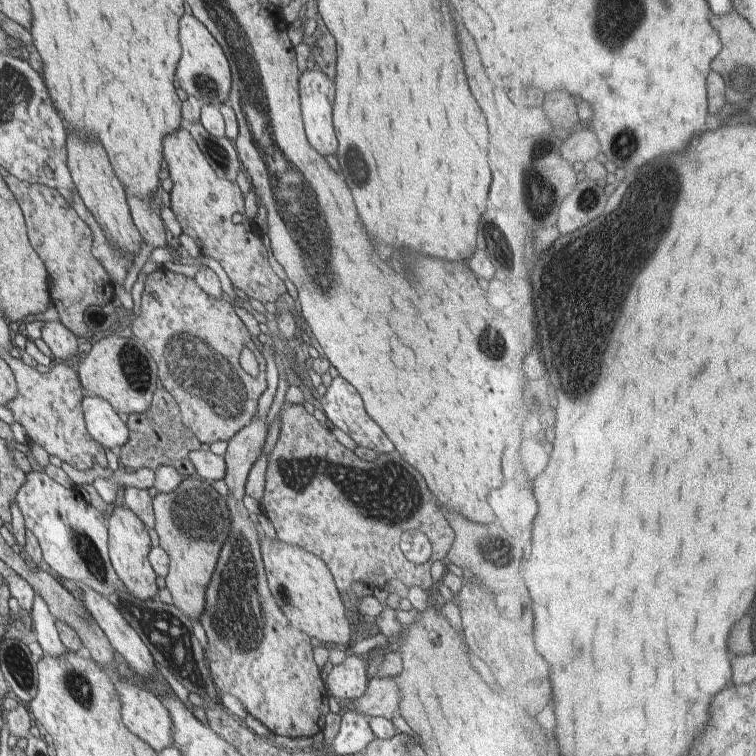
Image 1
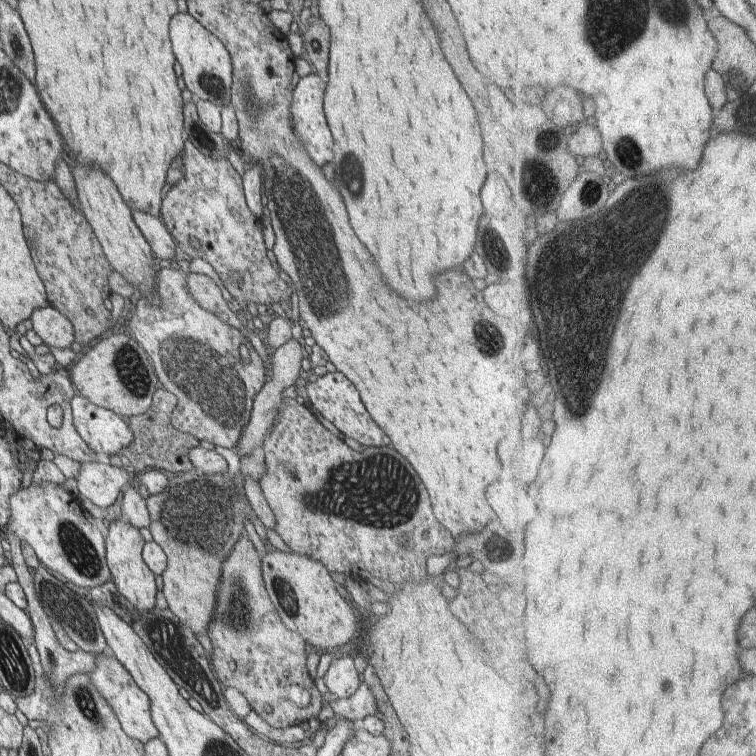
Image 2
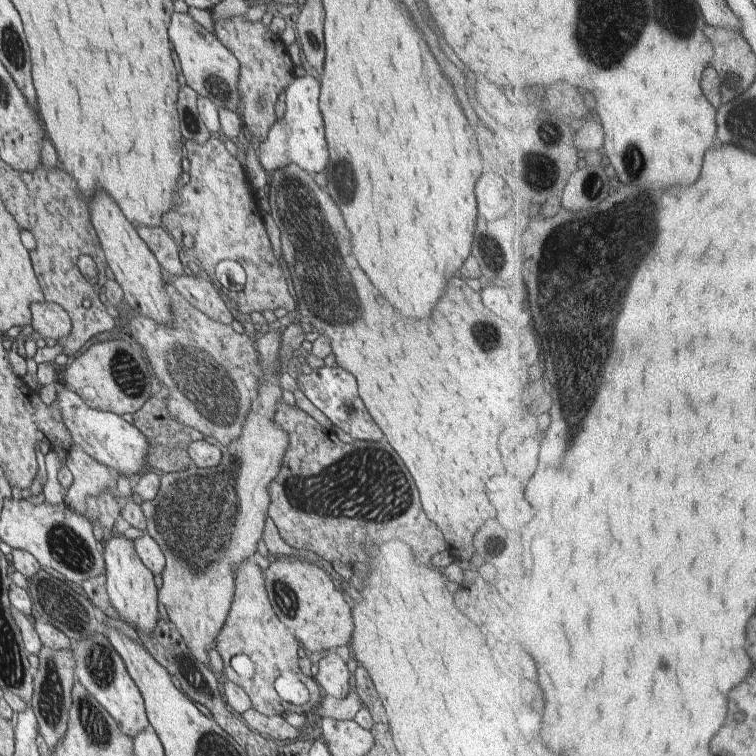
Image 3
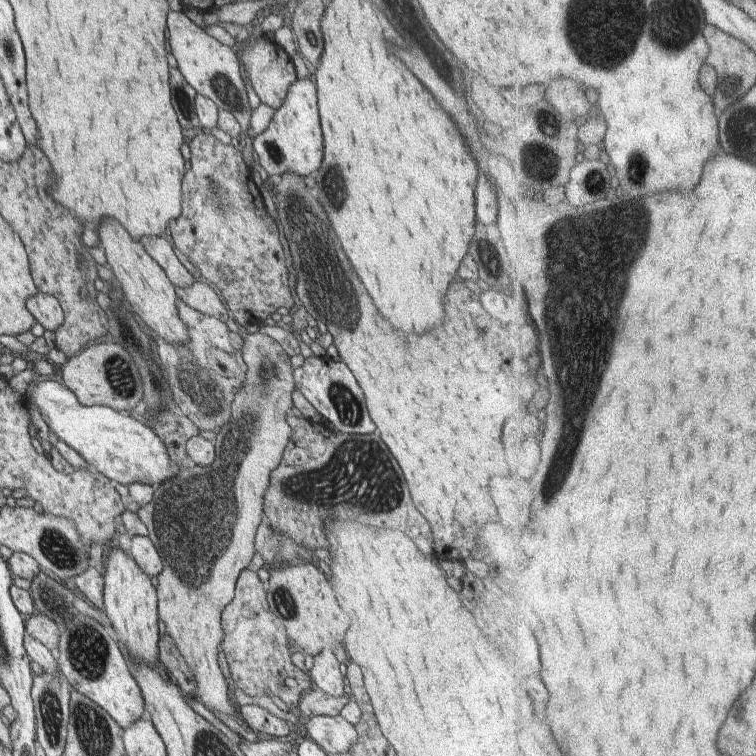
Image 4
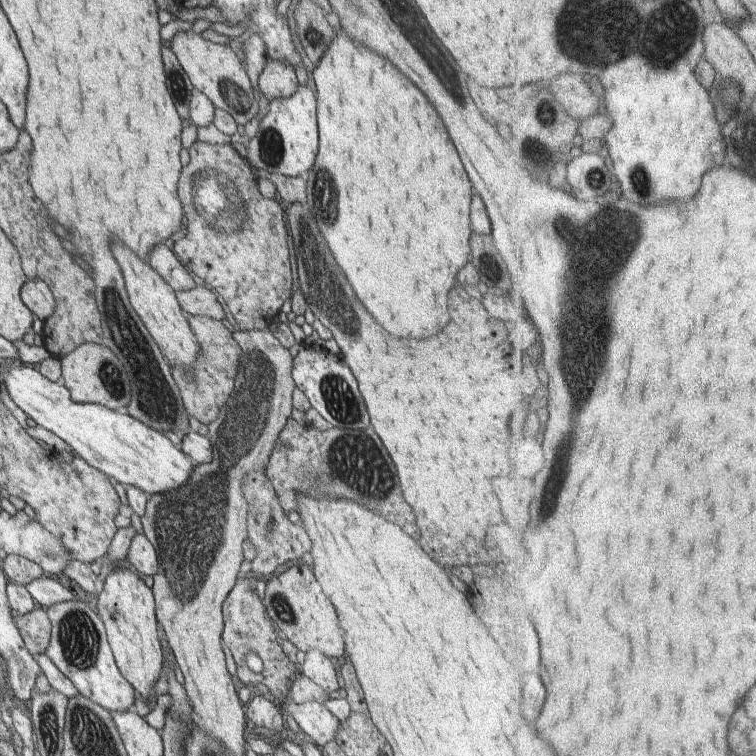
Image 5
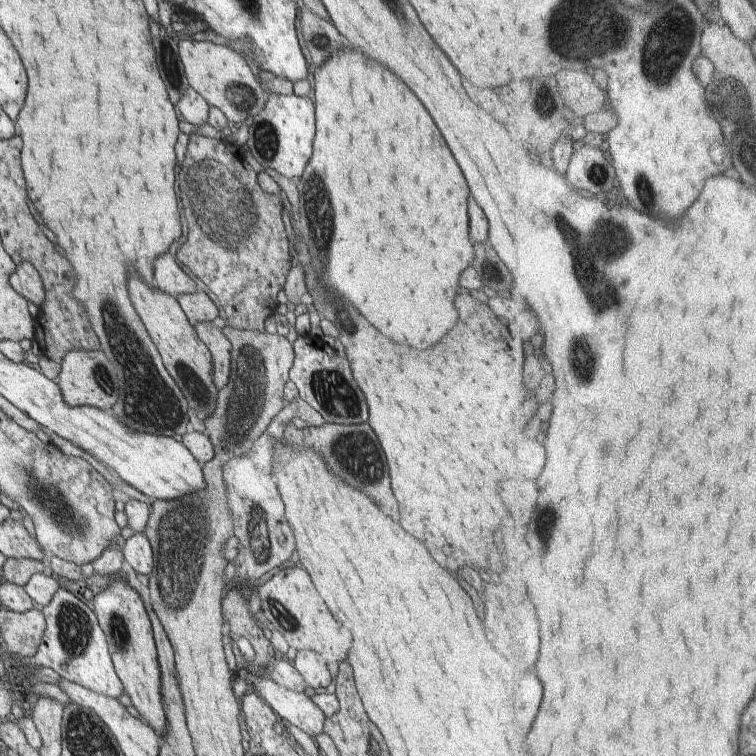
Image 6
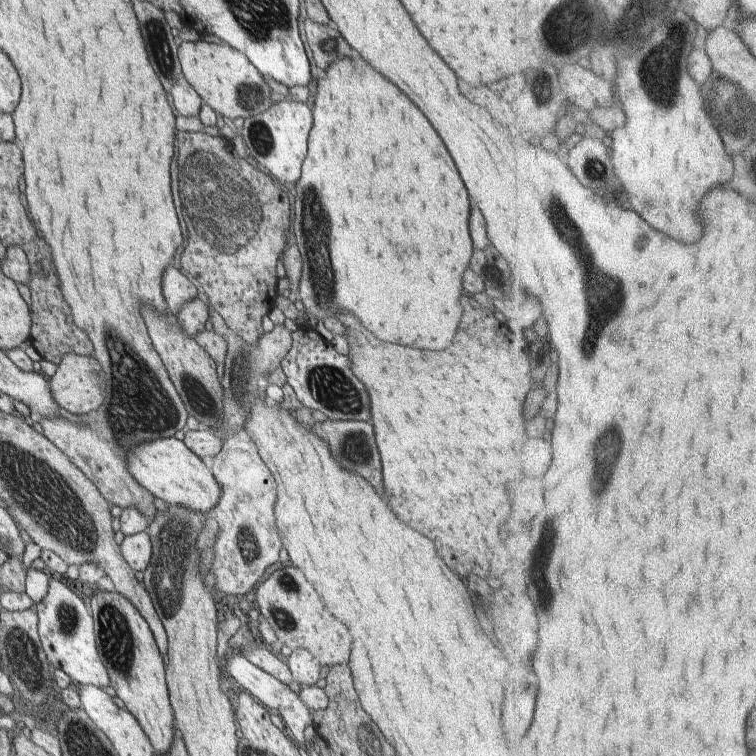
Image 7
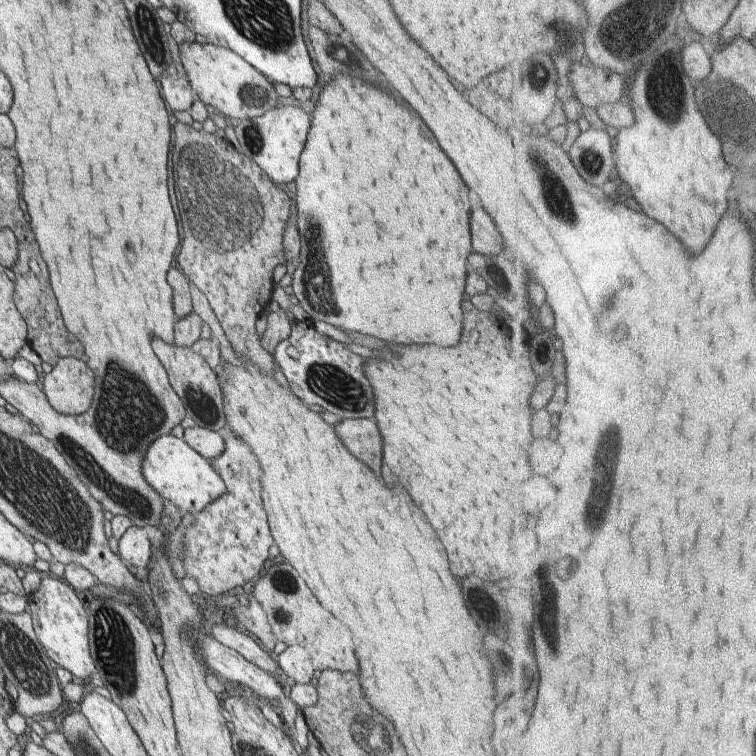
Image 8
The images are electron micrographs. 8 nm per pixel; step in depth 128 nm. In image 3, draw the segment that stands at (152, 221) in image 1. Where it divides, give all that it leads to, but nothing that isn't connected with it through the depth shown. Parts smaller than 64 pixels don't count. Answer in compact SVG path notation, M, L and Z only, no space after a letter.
M146 225L136 226L140 238L148 245L148 248L154 253L156 260L164 270L164 274L171 278L182 275L182 262L178 255L179 246L163 226L151 227Z

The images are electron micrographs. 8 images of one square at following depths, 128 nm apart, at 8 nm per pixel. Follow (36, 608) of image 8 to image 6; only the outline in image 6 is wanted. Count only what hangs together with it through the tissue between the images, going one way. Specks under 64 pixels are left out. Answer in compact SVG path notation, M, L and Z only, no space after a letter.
M63 586L53 594L52 600L40 609L47 625L41 645L35 654L37 667L48 666L60 677L92 692L113 699L120 698L124 685L116 674L108 638L95 612Z

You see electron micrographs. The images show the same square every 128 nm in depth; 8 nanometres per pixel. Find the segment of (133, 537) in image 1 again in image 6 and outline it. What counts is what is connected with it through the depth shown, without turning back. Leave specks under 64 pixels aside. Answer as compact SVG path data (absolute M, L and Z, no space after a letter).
M115 579L102 588L102 591L93 597L94 612L98 617L100 626L102 626L105 634L111 659L115 666L116 674L124 685L124 692L128 694L132 704L136 710L142 715L142 718L157 732L162 735L165 731L166 717L162 704L162 687L161 687L161 670L157 657L157 648L154 642L151 620L143 602L143 591L139 591L135 587L135 583L129 583L129 579Z

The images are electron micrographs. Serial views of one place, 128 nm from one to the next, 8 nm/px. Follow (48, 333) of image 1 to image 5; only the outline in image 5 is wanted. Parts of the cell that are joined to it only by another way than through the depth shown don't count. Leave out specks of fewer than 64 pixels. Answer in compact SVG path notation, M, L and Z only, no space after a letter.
M28 279L22 287L21 299L43 322L54 314L57 306L53 292L41 280Z

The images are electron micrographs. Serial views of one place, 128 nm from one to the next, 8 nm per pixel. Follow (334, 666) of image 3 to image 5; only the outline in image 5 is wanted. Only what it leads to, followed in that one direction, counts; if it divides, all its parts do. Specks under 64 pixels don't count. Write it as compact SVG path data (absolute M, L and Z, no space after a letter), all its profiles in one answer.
M318 650L306 652L302 674L312 678L316 684L320 685L328 694L338 687L338 677L334 669L334 663L329 656Z

